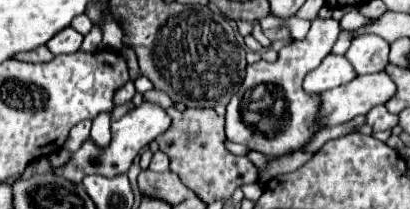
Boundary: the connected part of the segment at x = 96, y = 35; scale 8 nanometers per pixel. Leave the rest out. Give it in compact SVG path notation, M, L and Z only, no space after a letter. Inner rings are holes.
M93 25L91 33L85 35L79 51L83 51L83 53L95 53L95 51L101 51L101 49L103 49L103 45L101 45L101 29Z

